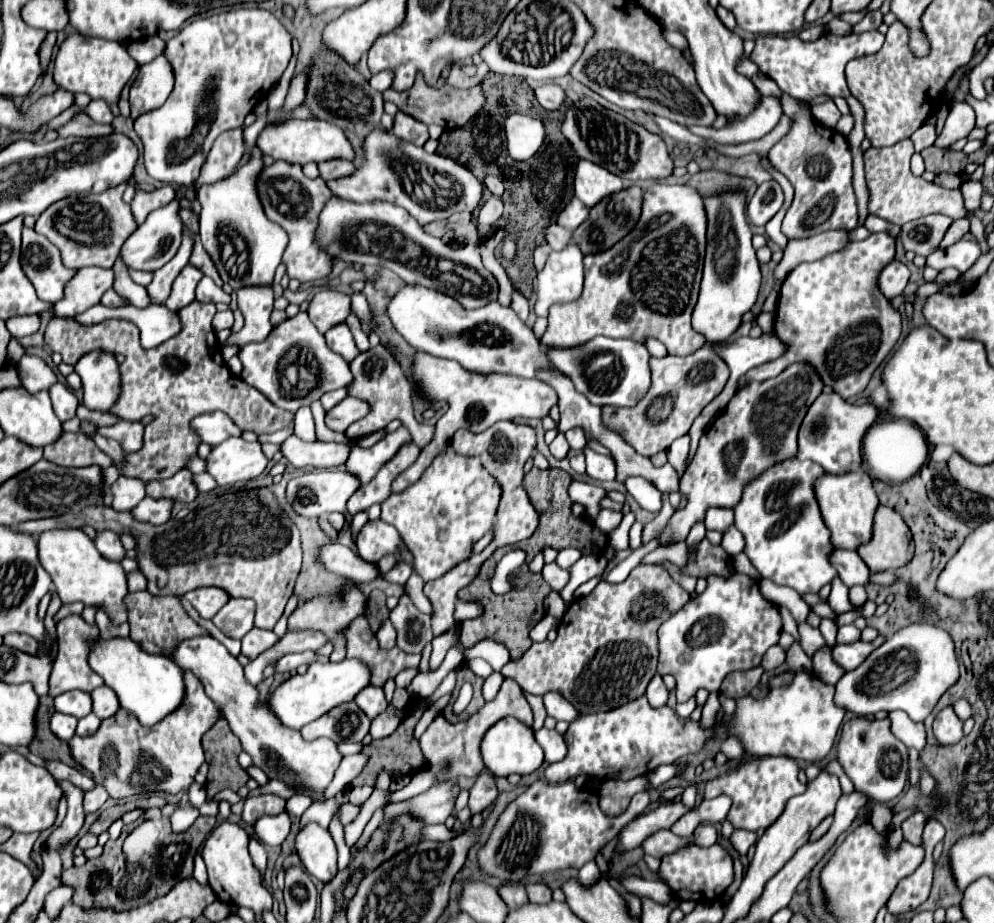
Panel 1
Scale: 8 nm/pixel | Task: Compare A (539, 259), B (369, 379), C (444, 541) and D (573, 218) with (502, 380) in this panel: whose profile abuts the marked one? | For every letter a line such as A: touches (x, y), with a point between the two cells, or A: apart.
A: apart
B: touches (430, 439)
C: touches (423, 471)
D: apart

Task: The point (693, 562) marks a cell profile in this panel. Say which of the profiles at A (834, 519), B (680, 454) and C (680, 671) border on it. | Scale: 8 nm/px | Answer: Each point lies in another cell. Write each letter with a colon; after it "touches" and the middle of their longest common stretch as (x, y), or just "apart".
A: apart
B: apart
C: touches (721, 576)

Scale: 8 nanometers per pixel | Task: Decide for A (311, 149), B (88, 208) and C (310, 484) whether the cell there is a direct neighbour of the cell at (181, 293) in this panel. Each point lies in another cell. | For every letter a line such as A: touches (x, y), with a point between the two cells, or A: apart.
A: apart
B: apart
C: apart

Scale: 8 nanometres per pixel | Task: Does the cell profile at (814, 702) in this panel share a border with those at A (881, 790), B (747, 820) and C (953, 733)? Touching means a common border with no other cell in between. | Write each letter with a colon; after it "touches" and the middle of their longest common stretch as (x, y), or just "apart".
A: touches (842, 723)
B: touches (777, 755)
C: apart

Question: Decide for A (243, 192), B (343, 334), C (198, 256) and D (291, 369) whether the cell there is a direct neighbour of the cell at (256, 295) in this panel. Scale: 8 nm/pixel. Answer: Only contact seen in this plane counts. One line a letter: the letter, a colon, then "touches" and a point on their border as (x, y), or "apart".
A: touches (254, 285)
B: apart
C: apart
D: touches (260, 341)

